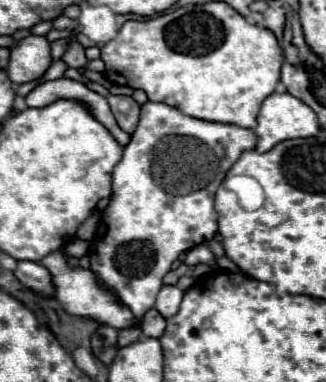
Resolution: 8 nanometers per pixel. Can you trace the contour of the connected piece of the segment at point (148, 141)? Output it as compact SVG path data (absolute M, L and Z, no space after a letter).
M147 101L141 107L139 125L111 173L113 195L101 213L101 223L89 249L97 283L119 297L137 319L153 307L163 287L161 279L171 269L171 263L181 253L213 239L217 213L213 209L213 191L209 189L217 189L239 155L255 149L255 143L253 129L195 119L167 103Z

